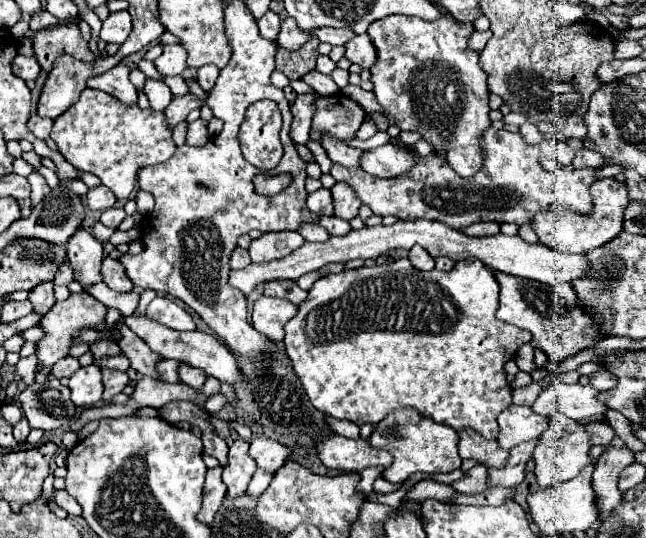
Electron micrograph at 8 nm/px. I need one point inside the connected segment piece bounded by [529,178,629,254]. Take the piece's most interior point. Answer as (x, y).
(568, 232)

